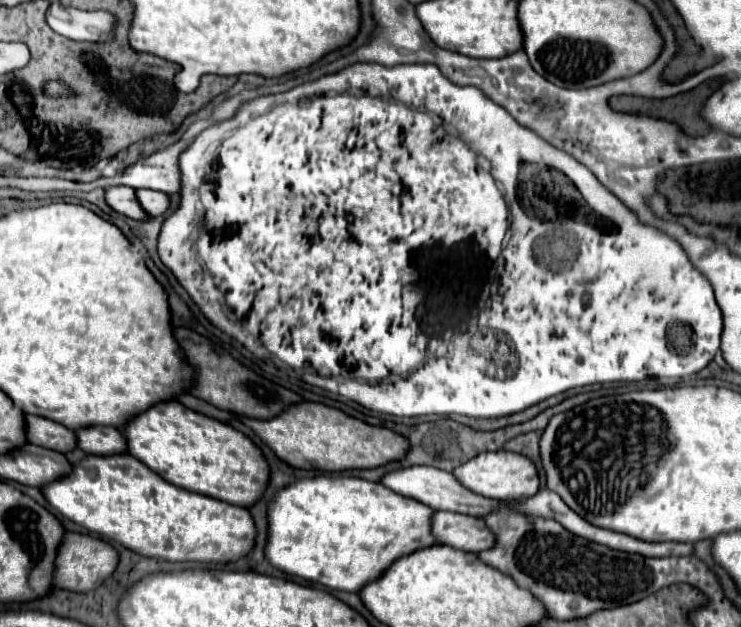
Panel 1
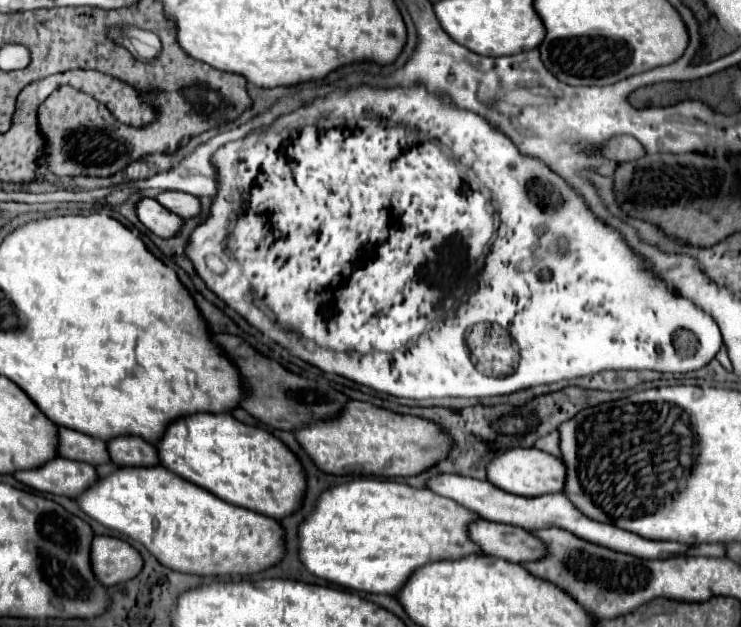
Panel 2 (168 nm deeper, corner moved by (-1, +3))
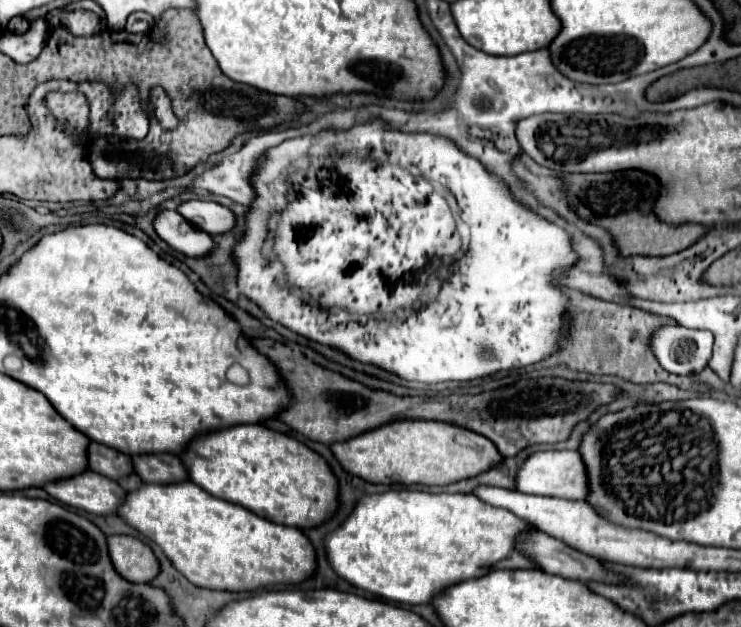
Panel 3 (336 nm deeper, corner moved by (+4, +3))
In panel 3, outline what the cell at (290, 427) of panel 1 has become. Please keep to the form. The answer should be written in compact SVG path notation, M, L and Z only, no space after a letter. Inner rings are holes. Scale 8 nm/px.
M397 419L373 431L365 431L343 443L329 445L339 465L369 483L447 485L479 475L501 459L497 447L483 435L445 421Z

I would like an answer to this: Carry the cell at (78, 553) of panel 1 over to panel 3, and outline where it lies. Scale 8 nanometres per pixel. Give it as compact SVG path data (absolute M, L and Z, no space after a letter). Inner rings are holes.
M131 535L107 537L109 557L115 571L129 583L145 583L159 573L159 563L149 545Z

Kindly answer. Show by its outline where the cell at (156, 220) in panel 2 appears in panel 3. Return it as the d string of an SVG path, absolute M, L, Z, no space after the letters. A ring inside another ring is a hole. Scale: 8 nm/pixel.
M159 211L153 219L153 227L169 247L189 257L207 255L213 245L211 237L205 231L193 227L177 211Z

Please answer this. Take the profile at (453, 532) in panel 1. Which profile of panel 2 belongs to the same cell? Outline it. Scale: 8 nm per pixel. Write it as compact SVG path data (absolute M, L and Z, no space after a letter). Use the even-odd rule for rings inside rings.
M476 521L470 525L470 537L486 555L506 559L510 563L532 563L546 557L546 545L530 531L506 523Z

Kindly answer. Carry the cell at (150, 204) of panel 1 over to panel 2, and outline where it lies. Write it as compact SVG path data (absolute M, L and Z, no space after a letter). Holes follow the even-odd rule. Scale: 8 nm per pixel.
M164 191L158 195L158 203L162 203L168 211L184 217L184 219L192 219L198 217L202 211L200 199L190 195L190 193L180 193L180 191Z

